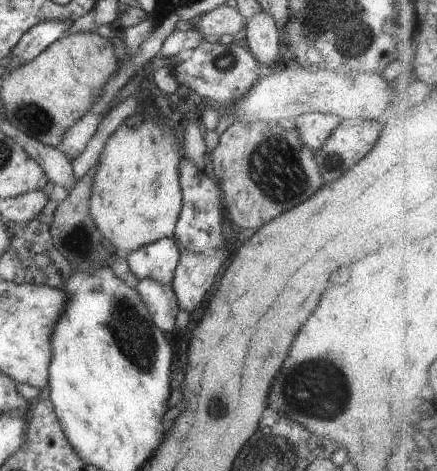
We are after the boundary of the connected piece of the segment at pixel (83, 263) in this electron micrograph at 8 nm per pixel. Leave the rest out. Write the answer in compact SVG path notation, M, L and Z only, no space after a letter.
M93 165L78 181L74 182L72 188L62 202L57 204L53 212L53 220L49 224L49 233L54 248L72 264L78 264L78 272L91 275L94 270L101 266L107 266L115 274L118 280L124 281L130 288L134 288L139 281L128 268L127 261L118 254L107 251L100 245L104 239L98 232L94 221L89 213L89 198L91 193L91 182L95 173Z

